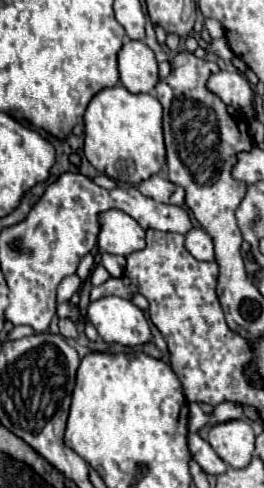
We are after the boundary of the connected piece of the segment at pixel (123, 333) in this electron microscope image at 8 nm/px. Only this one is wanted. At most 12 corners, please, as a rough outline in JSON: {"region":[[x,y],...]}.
{"region":[[101,297],[87,319],[105,343],[135,347],[153,339],[143,311]]}

